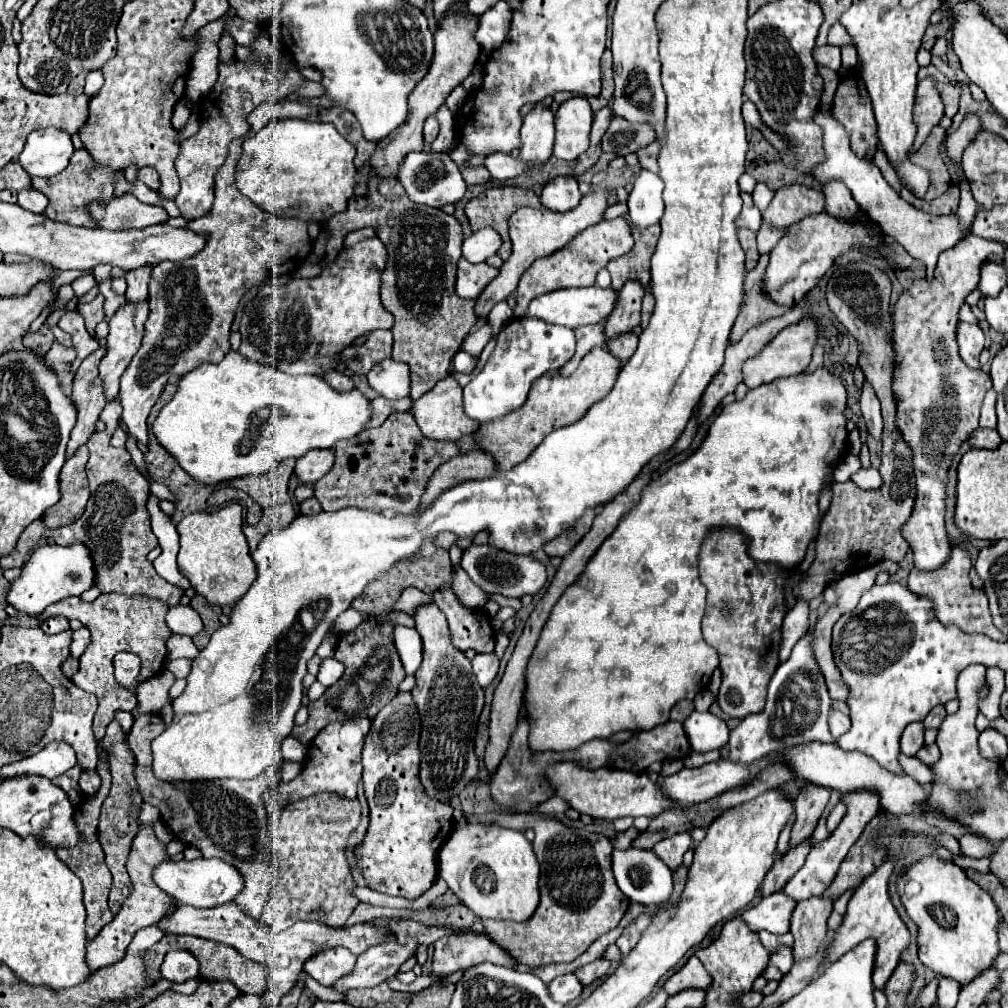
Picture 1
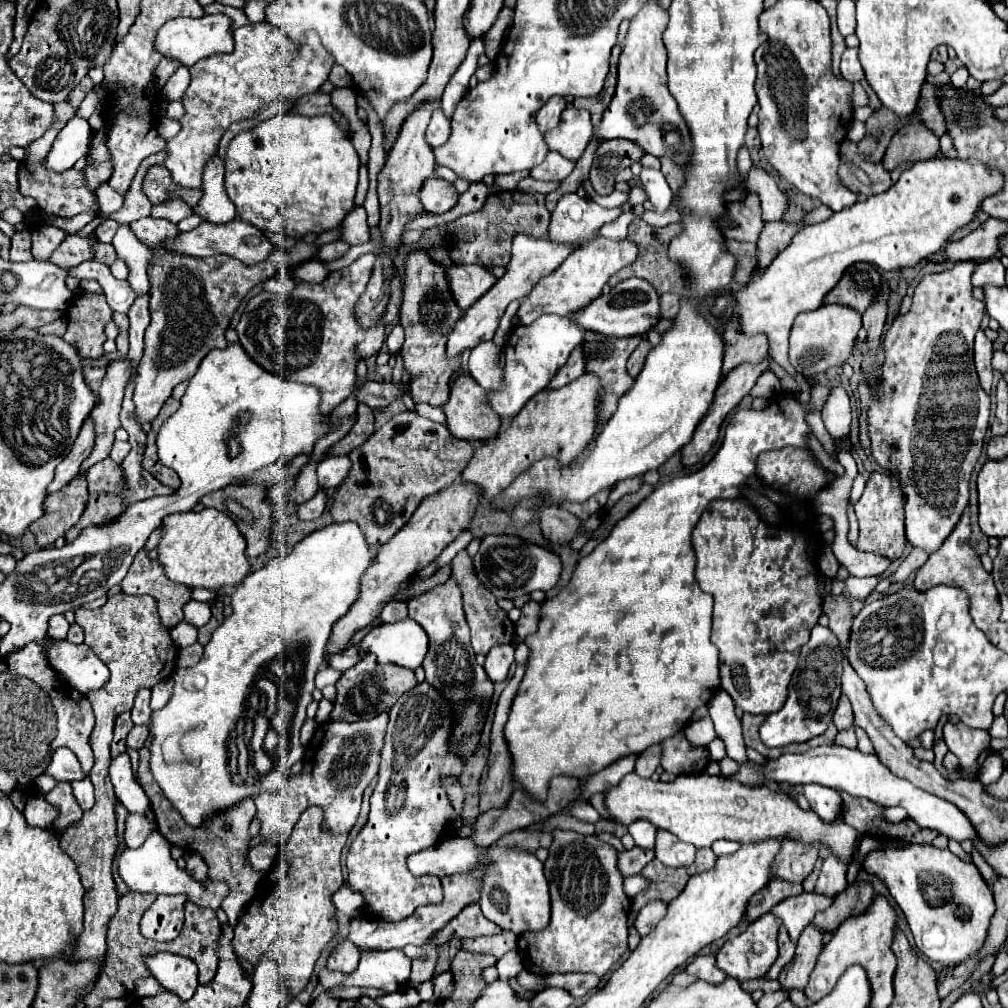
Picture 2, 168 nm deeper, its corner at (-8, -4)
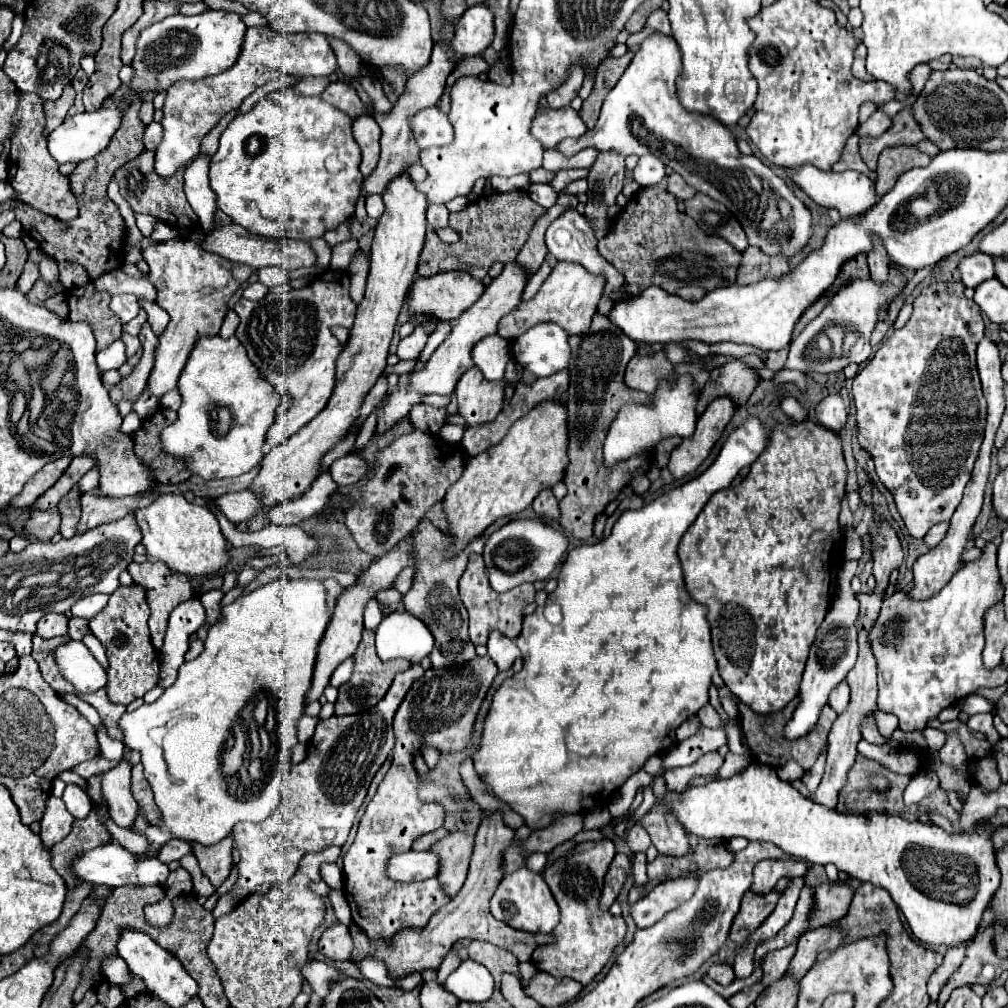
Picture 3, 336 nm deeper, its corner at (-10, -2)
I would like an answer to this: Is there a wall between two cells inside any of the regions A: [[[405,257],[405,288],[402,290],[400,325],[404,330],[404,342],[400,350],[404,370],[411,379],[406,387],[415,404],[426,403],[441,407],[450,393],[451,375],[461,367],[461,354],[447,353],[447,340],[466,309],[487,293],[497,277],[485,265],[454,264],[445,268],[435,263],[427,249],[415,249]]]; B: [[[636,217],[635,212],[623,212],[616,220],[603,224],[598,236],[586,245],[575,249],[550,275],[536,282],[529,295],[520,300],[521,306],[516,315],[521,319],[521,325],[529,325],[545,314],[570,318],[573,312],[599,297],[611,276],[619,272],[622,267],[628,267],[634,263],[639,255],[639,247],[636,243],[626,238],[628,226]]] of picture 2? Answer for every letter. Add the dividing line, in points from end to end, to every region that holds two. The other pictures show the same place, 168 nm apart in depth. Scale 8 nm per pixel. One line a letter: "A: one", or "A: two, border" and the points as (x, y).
A: two, border (447, 269), (446, 276), (454, 300), (464, 310)
B: two, border (598, 236), (601, 235), (611, 239), (625, 238)

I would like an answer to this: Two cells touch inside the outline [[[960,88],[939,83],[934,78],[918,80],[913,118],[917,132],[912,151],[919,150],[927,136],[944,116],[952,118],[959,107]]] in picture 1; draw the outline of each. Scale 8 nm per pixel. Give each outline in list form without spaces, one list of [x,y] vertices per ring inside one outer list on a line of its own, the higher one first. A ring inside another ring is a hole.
[[[934,78],[918,80],[916,99],[913,108],[913,118],[917,132],[912,151],[919,150],[927,136],[944,117],[942,97],[938,93],[938,86]]]
[[[939,83],[938,93],[943,100],[944,116],[952,118],[959,107],[960,88],[957,85]]]

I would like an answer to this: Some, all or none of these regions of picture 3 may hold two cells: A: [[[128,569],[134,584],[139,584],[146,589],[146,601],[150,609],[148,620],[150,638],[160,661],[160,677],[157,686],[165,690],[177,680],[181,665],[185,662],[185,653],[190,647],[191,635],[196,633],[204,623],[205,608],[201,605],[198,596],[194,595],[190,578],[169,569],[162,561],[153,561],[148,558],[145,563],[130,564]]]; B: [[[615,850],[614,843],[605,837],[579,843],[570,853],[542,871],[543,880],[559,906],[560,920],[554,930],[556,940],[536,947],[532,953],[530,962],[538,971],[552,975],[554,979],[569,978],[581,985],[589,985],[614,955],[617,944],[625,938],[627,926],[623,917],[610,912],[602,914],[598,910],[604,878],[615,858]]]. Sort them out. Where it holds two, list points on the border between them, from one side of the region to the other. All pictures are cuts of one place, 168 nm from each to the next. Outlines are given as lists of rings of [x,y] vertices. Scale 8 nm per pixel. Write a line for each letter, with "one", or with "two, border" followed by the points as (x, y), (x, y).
A: two, border (194, 596), (181, 602), (168, 616), (162, 646), (158, 652)
B: one

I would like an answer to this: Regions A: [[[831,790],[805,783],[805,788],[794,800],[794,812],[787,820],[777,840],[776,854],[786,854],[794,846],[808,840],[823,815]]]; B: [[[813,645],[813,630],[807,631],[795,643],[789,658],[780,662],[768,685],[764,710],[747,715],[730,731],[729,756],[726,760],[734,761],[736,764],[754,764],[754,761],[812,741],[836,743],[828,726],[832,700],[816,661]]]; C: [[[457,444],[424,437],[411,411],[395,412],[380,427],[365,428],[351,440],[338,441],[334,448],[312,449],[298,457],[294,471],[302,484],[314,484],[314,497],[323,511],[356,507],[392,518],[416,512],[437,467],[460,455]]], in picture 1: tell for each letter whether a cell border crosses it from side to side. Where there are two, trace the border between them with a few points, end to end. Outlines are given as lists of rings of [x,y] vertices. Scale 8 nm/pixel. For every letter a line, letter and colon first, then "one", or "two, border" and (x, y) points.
A: two, border (795, 812), (796, 818), (790, 829), (790, 837), (788, 839), (788, 847), (790, 849)
B: one
C: two, border (334, 448), (333, 464), (314, 484)

